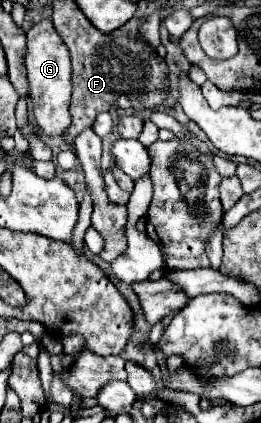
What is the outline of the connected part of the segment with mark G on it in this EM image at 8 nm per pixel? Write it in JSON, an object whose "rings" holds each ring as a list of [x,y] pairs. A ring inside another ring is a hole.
{"rings":[[[50,18],[40,20],[28,32],[28,54],[26,54],[26,68],[28,68],[28,82],[30,82],[30,100],[34,110],[36,126],[46,136],[62,136],[64,128],[70,124],[70,92],[72,92],[72,68],[68,48],[58,36]]]}

